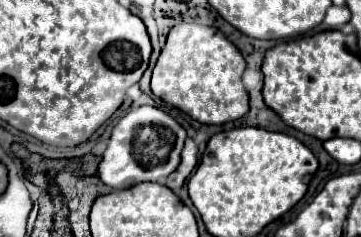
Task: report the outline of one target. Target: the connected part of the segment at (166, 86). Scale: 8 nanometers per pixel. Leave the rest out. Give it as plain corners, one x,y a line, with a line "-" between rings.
179,23
169,31
167,43
155,63
151,91
199,123
221,125
249,111
249,97
241,81
243,71
243,55
221,31
197,23

